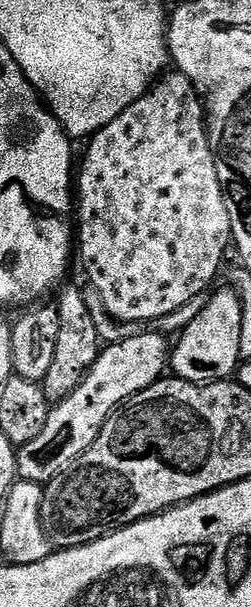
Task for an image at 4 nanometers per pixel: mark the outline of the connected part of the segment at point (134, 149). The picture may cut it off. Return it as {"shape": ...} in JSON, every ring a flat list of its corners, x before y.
{"shape":[[181,74,164,75,152,86,140,100,133,102,107,128,96,132,86,145,87,153,83,156,83,165,77,168,77,256,83,259,83,268,103,303,103,308,115,320,124,320,127,324,143,324,146,320,159,320,162,316,171,316,179,312,190,300,195,300,203,291,212,287,215,275,227,256,227,247,232,247,231,223,229,210,217,178,217,166,211,153,211,143,207,137,207,122,202,99,195,87]]}

